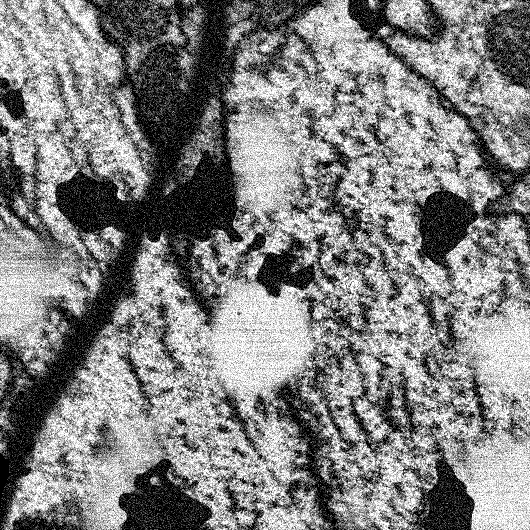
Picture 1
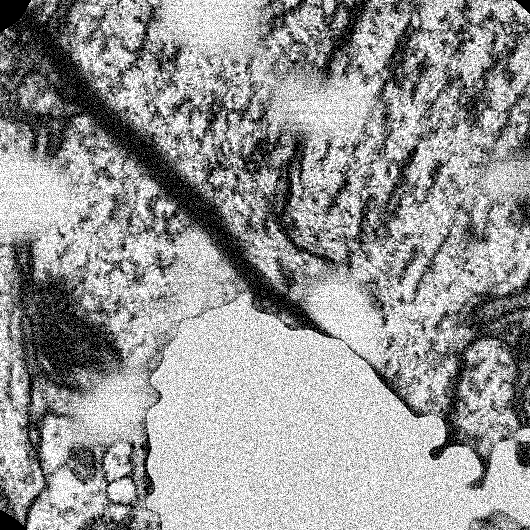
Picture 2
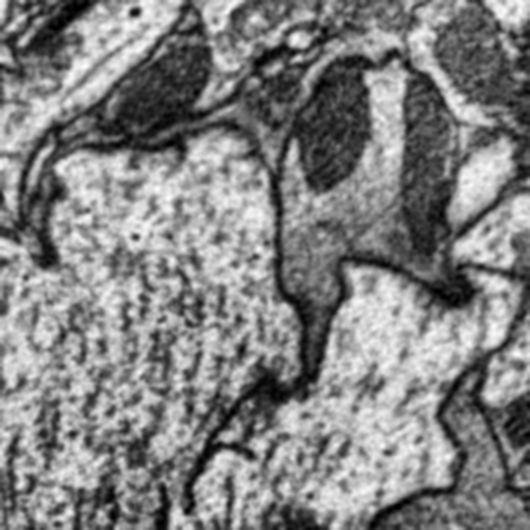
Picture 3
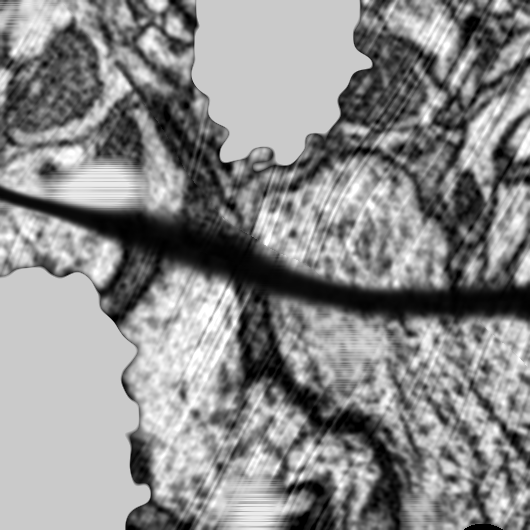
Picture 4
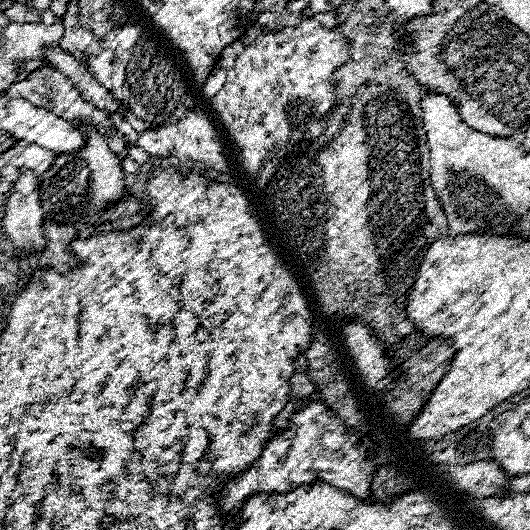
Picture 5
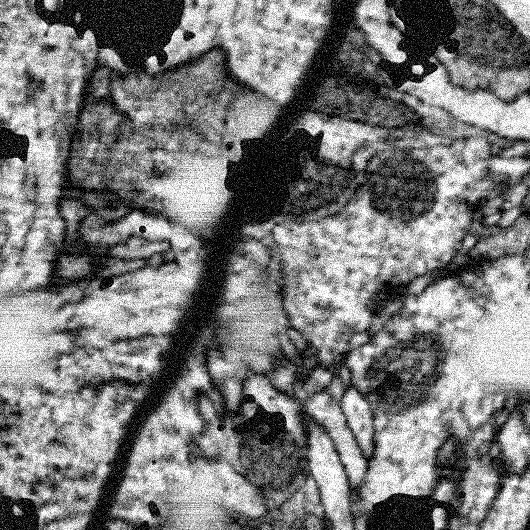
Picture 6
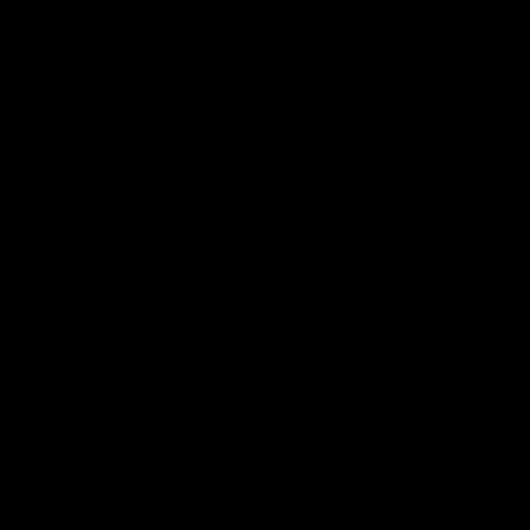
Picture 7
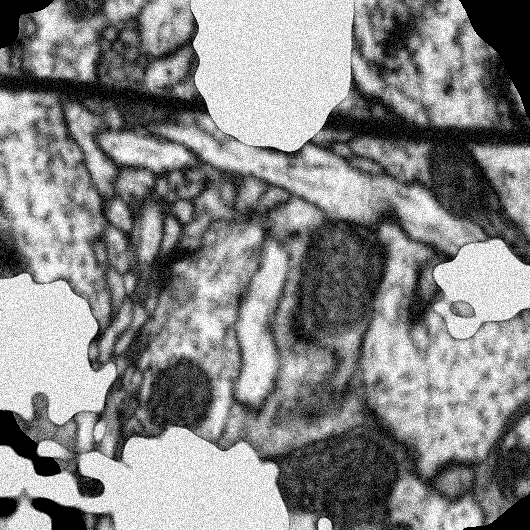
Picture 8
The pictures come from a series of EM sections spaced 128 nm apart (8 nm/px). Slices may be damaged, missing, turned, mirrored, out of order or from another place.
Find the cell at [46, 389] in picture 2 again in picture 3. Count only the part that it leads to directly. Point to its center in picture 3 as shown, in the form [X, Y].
[188, 23]

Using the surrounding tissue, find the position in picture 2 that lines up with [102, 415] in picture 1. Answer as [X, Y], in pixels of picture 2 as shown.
[458, 261]

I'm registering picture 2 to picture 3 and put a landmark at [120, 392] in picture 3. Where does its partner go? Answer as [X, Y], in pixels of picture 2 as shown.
[200, 78]

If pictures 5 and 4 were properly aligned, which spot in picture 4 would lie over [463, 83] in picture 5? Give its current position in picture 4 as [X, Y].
[71, 112]

